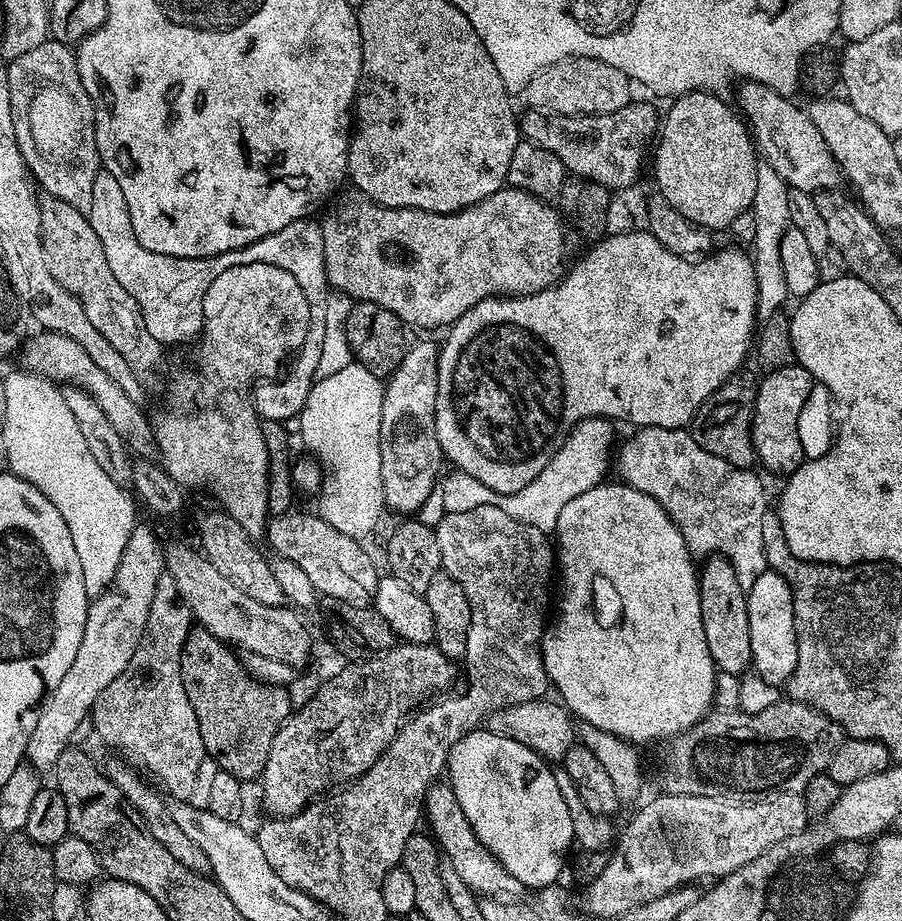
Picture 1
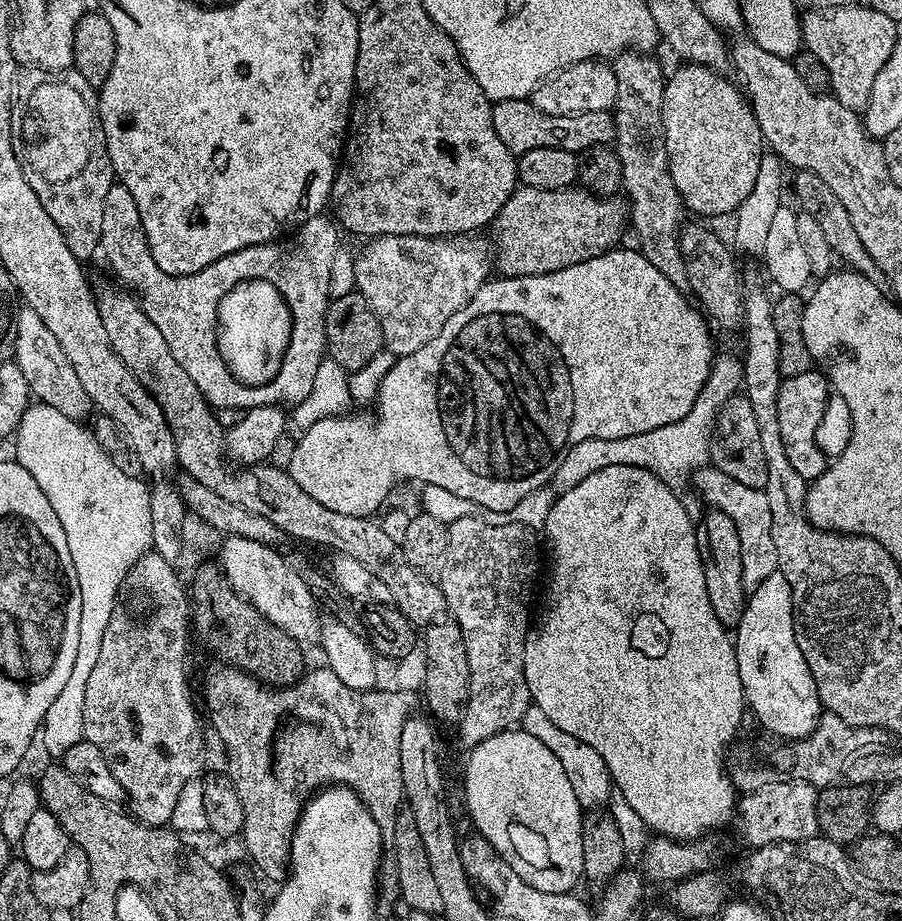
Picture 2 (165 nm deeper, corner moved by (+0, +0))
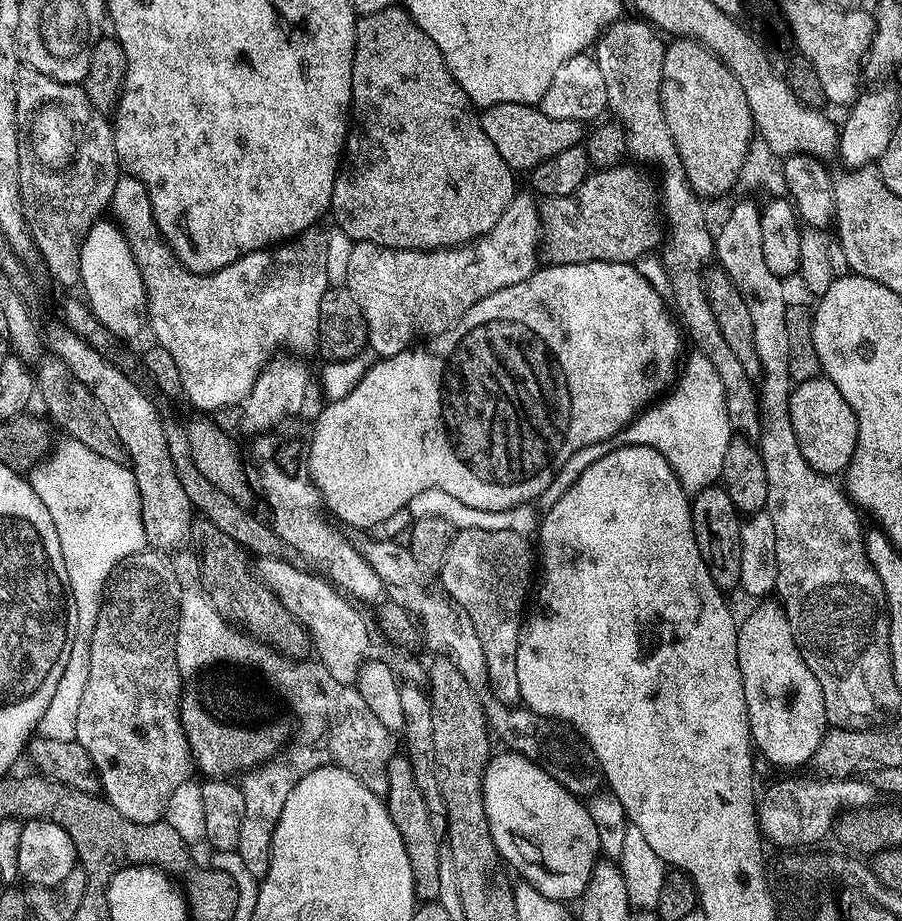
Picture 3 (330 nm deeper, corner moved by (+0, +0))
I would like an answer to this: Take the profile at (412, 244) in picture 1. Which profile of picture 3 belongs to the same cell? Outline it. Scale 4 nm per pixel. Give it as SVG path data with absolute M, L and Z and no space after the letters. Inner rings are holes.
M628 162L621 163L619 166L615 168L602 168L596 171L593 171L585 180L582 182L582 186L579 188L578 191L574 195L570 196L549 196L547 199L543 201L542 204L542 240L543 243L546 245L546 252L549 252L552 257L550 257L551 263L554 264L585 264L586 262L590 262L591 260L597 260L598 262L610 262L611 264L632 264L633 262L640 259L641 256L651 253L653 251L652 248L655 246L656 243L660 240L660 220L662 224L662 216L661 213L658 211L658 188L656 185L656 188L654 185L652 185L652 180L650 177L647 176L646 173L643 172L640 168L631 168L630 165L628 165Z

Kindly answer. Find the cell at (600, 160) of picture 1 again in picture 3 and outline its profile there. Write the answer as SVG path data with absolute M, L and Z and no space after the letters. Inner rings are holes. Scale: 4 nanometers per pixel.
M495 104L479 113L480 128L494 144L494 150L502 156L513 170L531 170L542 162L562 154L562 150L575 148L585 139L586 128L578 120L559 120L550 118L531 104Z

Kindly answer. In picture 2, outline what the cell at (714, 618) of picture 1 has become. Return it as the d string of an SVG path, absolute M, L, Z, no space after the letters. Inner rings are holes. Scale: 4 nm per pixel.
M715 510L705 511L705 516L695 521L696 541L702 558L702 570L706 574L706 594L710 594L710 606L718 614L718 622L732 630L740 623L746 607L746 589L742 582L742 542L738 538L738 526Z

